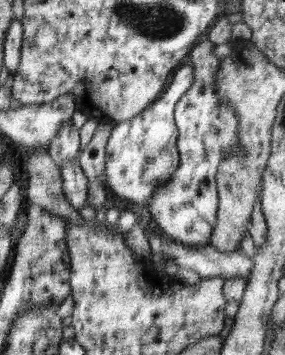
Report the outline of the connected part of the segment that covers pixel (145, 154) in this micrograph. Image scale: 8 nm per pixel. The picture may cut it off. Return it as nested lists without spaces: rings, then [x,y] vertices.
[[[183,64],[169,78],[160,97],[142,113],[115,123],[106,145],[106,187],[120,199],[131,203],[148,203],[156,186],[164,184],[179,166],[177,149],[178,130],[175,124],[175,107],[194,81],[194,66]]]

